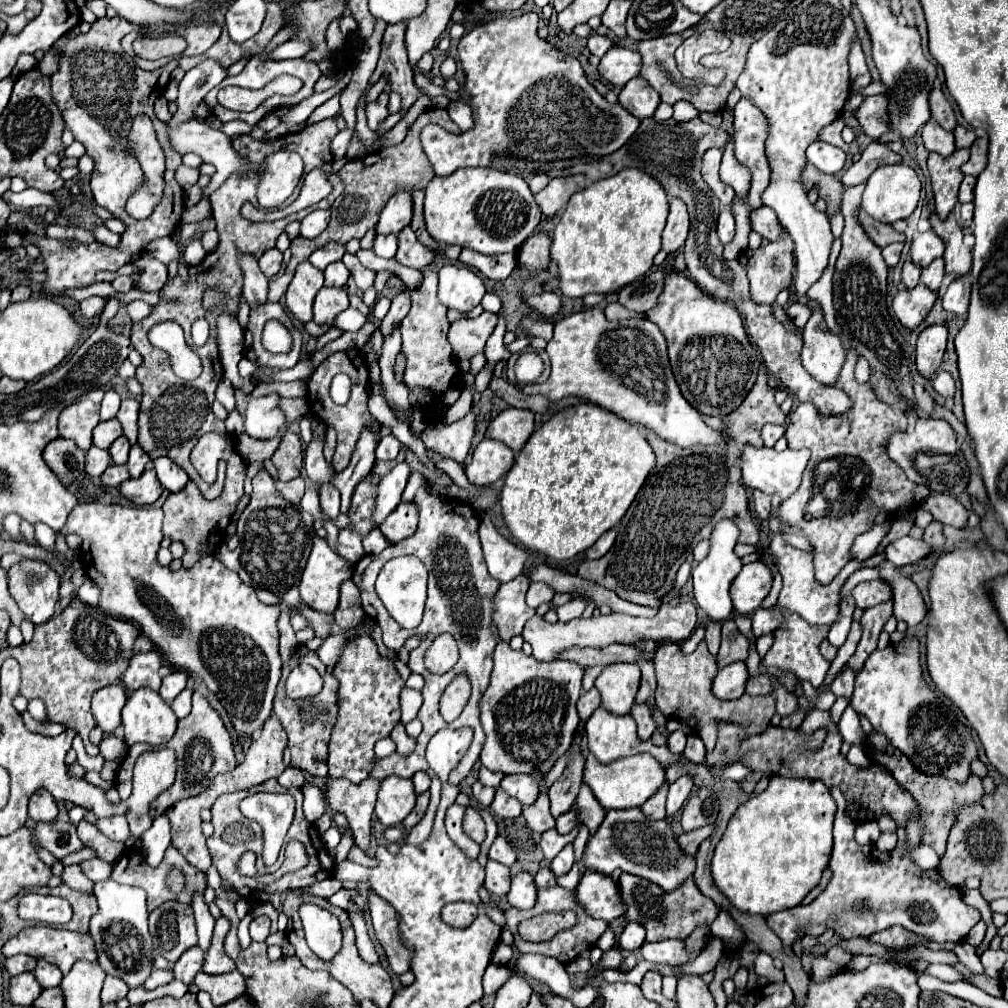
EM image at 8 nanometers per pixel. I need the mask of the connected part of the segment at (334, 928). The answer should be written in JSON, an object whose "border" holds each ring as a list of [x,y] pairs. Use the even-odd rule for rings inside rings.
{"border":[[[302,904],[298,912],[310,950],[324,962],[330,962],[342,946],[338,918],[316,904]]]}

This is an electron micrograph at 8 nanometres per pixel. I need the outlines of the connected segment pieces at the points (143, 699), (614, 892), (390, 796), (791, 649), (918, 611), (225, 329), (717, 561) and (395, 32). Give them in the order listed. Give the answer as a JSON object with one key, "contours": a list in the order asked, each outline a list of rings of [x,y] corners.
{"contours":[[[[150,688],[134,690],[122,708],[122,726],[126,730],[124,740],[130,746],[138,742],[152,746],[166,744],[176,732],[176,722],[172,708]]],[[[594,870],[582,872],[582,878],[574,890],[574,898],[592,918],[600,918],[606,922],[626,912],[616,882],[610,876],[598,874]]],[[[388,776],[382,780],[382,788],[378,792],[376,816],[386,828],[396,826],[412,812],[414,802],[416,802],[416,792],[412,780]]],[[[772,604],[768,610],[780,614],[782,624],[772,632],[774,642],[764,660],[760,660],[760,668],[776,668],[782,672],[792,672],[796,678],[808,680],[814,688],[820,686],[830,668],[830,662],[826,662],[820,654],[820,642],[826,638],[828,626],[808,626],[808,622],[802,622],[802,618],[798,618],[798,614],[790,614],[790,610],[778,604]]],[[[884,560],[880,563],[880,579],[889,579],[888,583],[893,591],[894,618],[904,620],[908,626],[916,626],[926,616],[926,606],[922,600],[922,592],[918,586],[910,580],[900,576],[898,568]]],[[[230,314],[218,318],[218,350],[224,366],[224,376],[236,390],[242,390],[242,378],[238,374],[238,362],[244,358],[244,330]]],[[[722,518],[714,530],[712,530],[712,536],[710,536],[710,552],[708,556],[698,562],[698,566],[692,570],[692,580],[694,580],[694,598],[698,602],[698,606],[712,618],[712,620],[726,620],[730,618],[732,614],[732,600],[730,600],[730,594],[728,594],[728,588],[732,584],[732,580],[736,578],[738,570],[742,568],[742,562],[740,558],[736,556],[734,552],[734,546],[738,542],[738,536],[740,536],[740,530],[738,526],[734,524],[732,518]]],[[[406,22],[386,26],[377,66],[370,82],[376,83],[383,73],[390,76],[390,88],[402,96],[402,110],[408,110],[420,96],[426,96],[414,86],[414,74],[406,54]]]]}

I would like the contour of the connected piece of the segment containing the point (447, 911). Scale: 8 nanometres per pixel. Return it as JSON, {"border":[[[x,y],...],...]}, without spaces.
{"border":[[[454,902],[454,904],[446,904],[442,908],[442,920],[456,928],[470,926],[476,916],[478,916],[478,908],[474,904],[466,904],[466,902]]]}

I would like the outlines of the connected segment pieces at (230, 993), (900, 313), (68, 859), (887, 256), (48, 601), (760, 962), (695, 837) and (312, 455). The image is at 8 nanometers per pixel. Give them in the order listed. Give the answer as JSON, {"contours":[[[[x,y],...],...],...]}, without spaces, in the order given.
{"contours":[[[[238,970],[220,974],[220,976],[198,972],[194,978],[194,984],[200,990],[206,990],[210,994],[214,1006],[222,1006],[246,992],[246,982]]],[[[918,284],[912,290],[900,290],[894,296],[894,312],[898,316],[898,320],[906,326],[906,328],[914,328],[918,326],[926,314],[932,310],[934,302],[936,302],[938,294],[932,290],[926,290],[926,286]]],[[[86,847],[86,848],[83,848],[82,850],[79,850],[78,852],[69,854],[68,856],[64,857],[61,860],[61,862],[64,866],[72,865],[72,864],[79,865],[81,862],[95,857],[97,857],[96,852]]],[[[890,244],[890,246],[882,248],[882,256],[884,256],[884,260],[886,260],[886,264],[888,264],[890,268],[894,268],[894,266],[898,264],[902,248],[904,248],[904,244]]],[[[24,558],[8,570],[8,590],[24,616],[36,626],[54,616],[58,604],[58,584],[58,574],[42,560]]],[[[760,952],[754,962],[754,971],[759,977],[765,977],[769,982],[781,983],[785,981],[783,970],[774,966],[773,958],[765,952]]],[[[704,826],[700,830],[694,830],[694,832],[686,832],[686,834],[680,834],[676,840],[678,840],[678,846],[686,852],[686,856],[694,856],[700,842],[706,840],[710,834],[712,834],[714,826]]],[[[312,438],[312,442],[308,444],[306,452],[304,452],[304,468],[308,478],[316,484],[322,486],[326,482],[332,480],[334,468],[330,468],[330,464],[326,462],[326,458],[322,456],[322,448],[324,448],[324,438]]]]}

